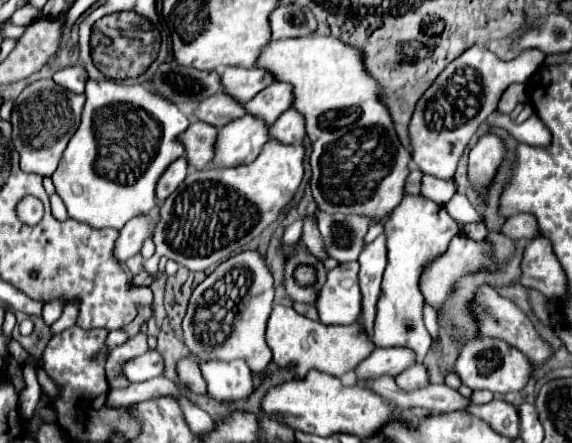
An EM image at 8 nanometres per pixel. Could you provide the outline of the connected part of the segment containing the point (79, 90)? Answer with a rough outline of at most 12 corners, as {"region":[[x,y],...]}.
{"region":[[68,66],[54,74],[56,84],[84,94],[84,66]]}

